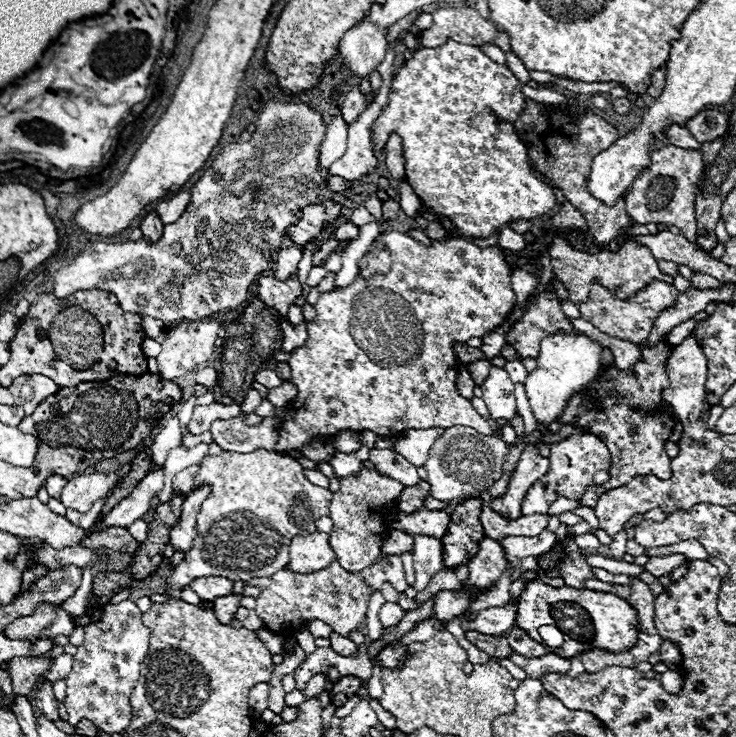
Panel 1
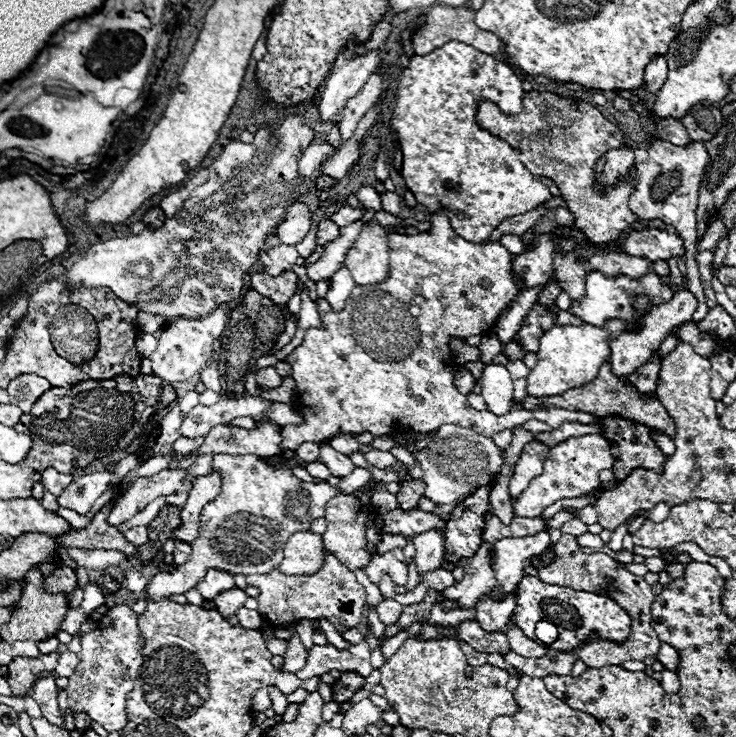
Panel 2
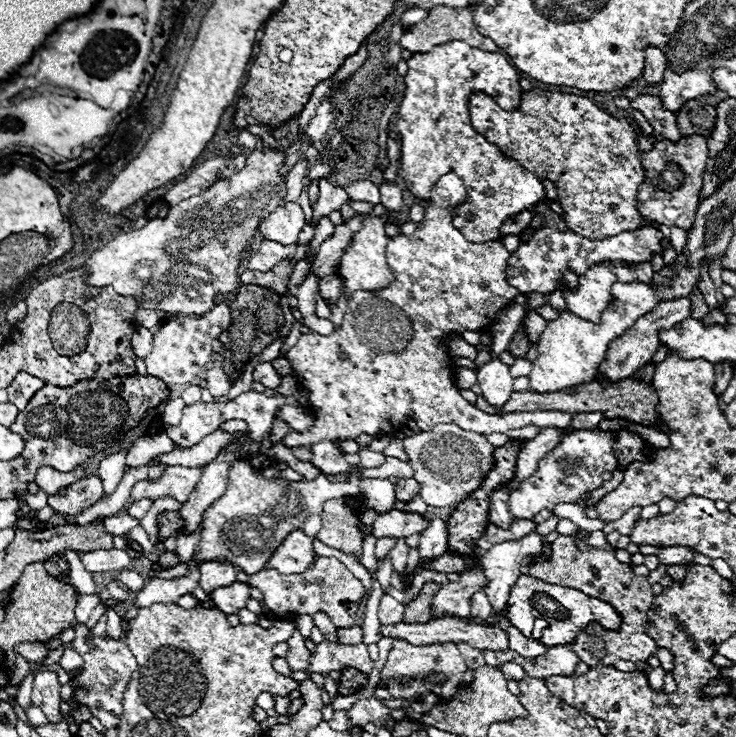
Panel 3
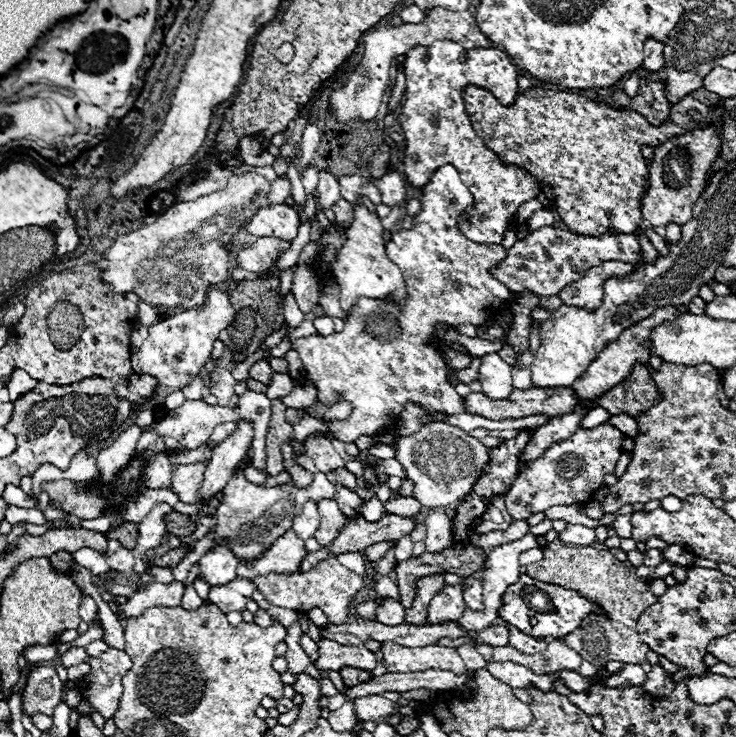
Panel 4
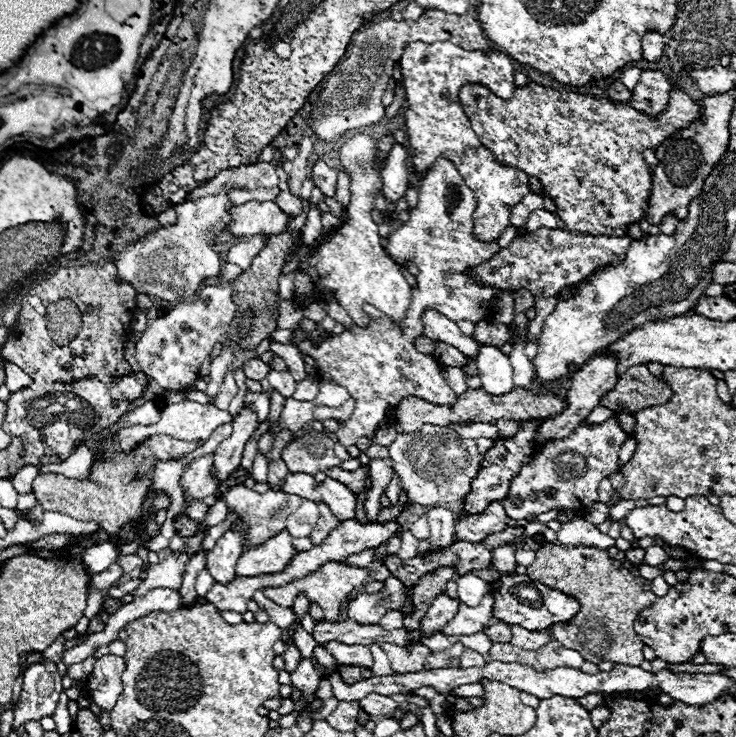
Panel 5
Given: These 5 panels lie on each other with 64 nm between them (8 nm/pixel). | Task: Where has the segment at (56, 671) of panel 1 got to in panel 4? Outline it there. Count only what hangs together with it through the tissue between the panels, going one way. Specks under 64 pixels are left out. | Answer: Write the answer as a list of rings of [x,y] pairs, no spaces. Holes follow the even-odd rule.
[[[70,648],[68,652],[62,654],[60,660],[62,660],[62,666],[64,666],[64,668],[70,668],[70,666],[78,666],[78,664],[82,664],[84,658],[86,658],[84,648]]]

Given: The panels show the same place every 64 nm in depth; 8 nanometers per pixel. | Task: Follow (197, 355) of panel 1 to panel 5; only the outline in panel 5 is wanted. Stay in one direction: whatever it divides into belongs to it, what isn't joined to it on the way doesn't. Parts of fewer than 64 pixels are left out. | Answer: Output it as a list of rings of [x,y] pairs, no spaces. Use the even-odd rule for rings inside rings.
[[[224,280],[218,286],[202,286],[196,300],[176,304],[166,316],[148,320],[144,336],[136,344],[136,360],[142,372],[166,390],[186,390],[198,378],[198,368],[210,358],[214,344],[224,340],[236,310],[232,284]]]

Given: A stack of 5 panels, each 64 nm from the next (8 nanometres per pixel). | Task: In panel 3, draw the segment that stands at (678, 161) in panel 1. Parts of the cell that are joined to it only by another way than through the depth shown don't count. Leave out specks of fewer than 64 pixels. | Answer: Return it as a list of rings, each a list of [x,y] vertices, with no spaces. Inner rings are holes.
[[[684,136],[682,142],[660,140],[650,152],[644,154],[642,168],[646,180],[638,188],[636,208],[642,218],[660,224],[674,224],[688,232],[696,220],[698,194],[702,190],[702,174],[708,162],[708,146],[704,136]],[[695,288],[693,292],[690,295],[690,300],[692,302],[692,313],[691,316],[696,319],[702,319],[704,318],[708,312],[709,307],[706,304],[702,293],[699,291],[699,289]]]

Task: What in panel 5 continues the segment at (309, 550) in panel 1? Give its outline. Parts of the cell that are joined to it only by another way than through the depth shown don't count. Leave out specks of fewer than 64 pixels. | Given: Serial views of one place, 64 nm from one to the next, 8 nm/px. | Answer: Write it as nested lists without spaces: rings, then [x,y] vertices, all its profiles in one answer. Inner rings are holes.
[[[284,530],[262,546],[242,552],[236,566],[236,576],[262,576],[282,572],[294,560],[294,554],[298,554],[298,550],[294,550],[292,536]]]

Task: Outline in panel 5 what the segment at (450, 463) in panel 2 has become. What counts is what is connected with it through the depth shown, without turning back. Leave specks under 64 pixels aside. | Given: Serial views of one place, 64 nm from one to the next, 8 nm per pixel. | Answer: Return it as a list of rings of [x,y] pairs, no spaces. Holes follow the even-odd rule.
[[[426,424],[414,434],[398,434],[388,446],[396,476],[402,478],[402,490],[408,492],[410,502],[420,506],[442,506],[446,502],[462,500],[470,492],[470,482],[478,474],[484,454],[478,452],[476,440],[462,438],[448,426]]]

